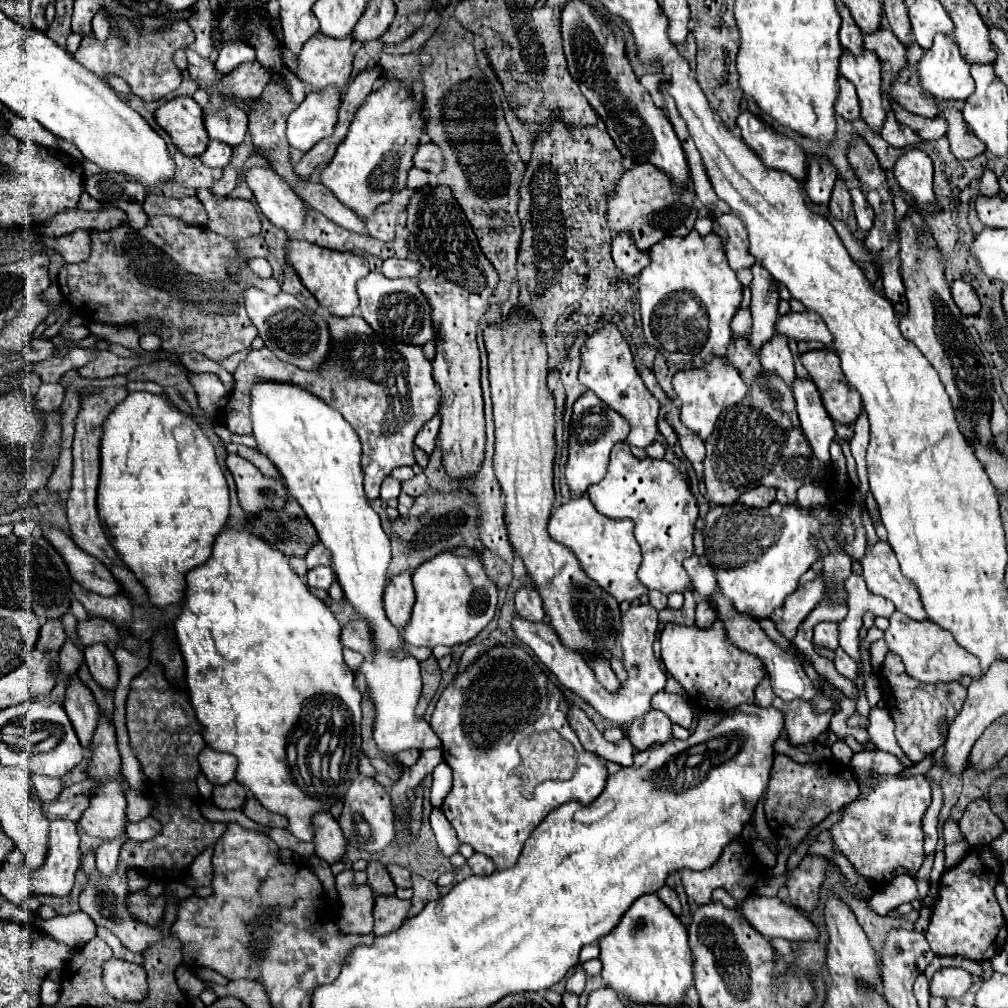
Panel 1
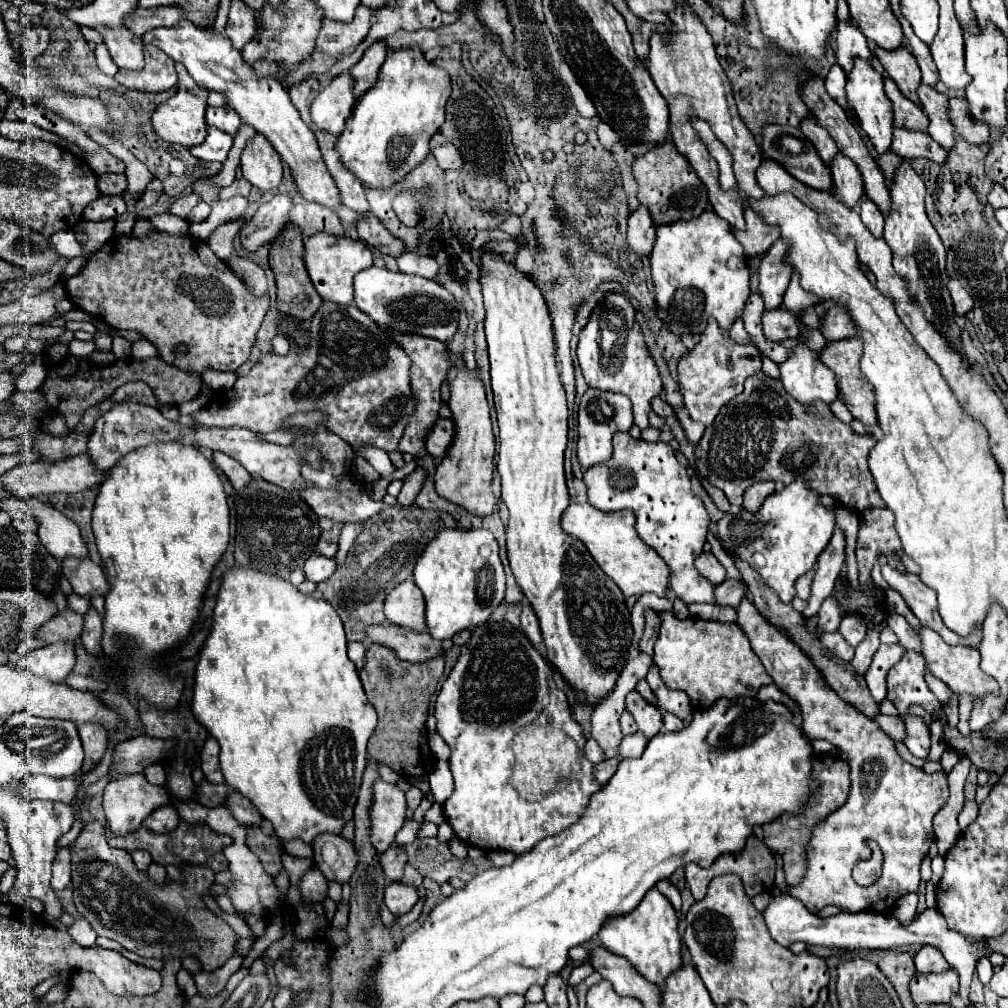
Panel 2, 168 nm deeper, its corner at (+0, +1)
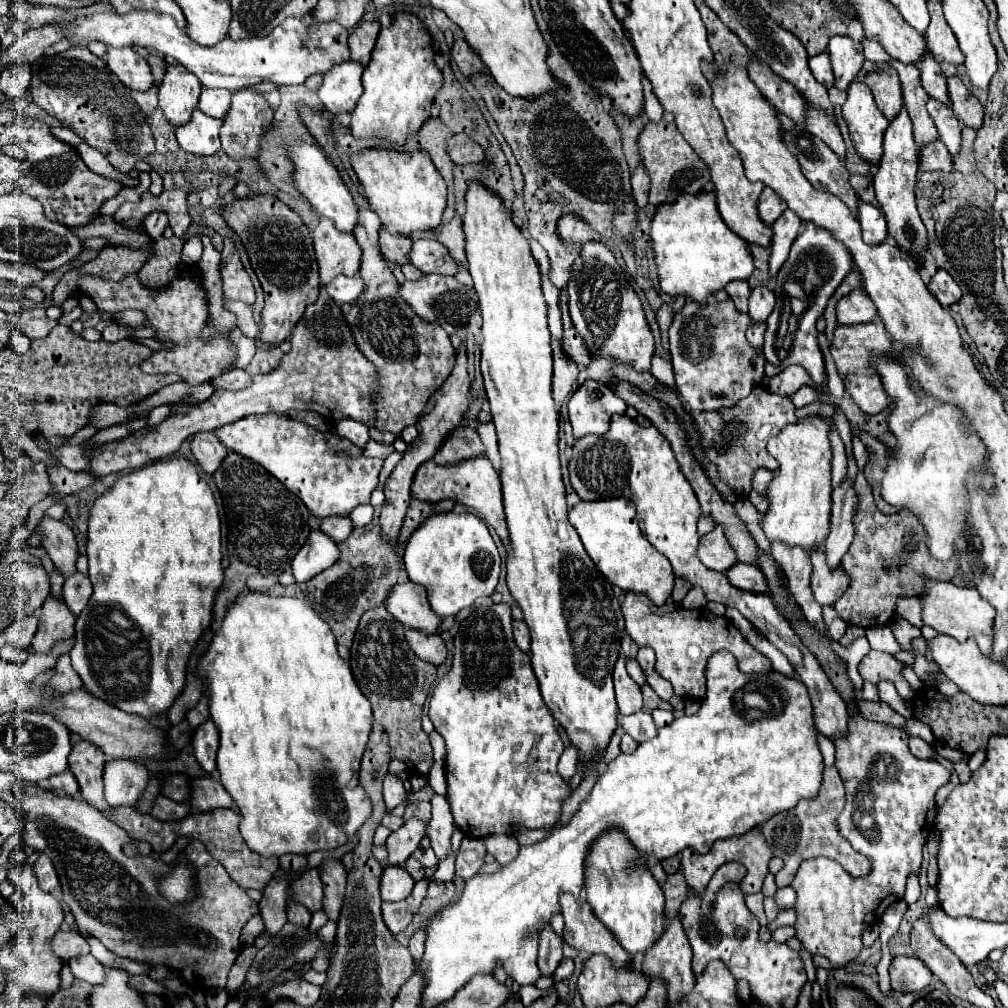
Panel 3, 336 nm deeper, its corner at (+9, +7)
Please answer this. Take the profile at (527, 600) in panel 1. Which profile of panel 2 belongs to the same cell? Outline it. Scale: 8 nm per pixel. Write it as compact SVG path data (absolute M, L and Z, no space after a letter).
M525 603L523 611L521 611L521 631L527 635L527 639L533 643L533 647L539 647L543 643L539 621L537 621L529 603Z

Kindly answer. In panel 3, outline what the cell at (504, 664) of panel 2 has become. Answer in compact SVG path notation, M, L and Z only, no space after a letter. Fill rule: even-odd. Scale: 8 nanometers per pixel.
M500 603L480 607L460 623L454 637L452 667L432 691L428 717L446 741L446 797L454 823L464 837L484 839L496 833L518 835L522 829L550 829L558 823L562 805L572 795L572 787L556 769L564 743L558 735L556 721L540 695L530 657L518 649L514 641L508 605ZM536 733L540 733L540 757L536 757L532 765L524 765L524 761L528 761L532 741L536 741Z

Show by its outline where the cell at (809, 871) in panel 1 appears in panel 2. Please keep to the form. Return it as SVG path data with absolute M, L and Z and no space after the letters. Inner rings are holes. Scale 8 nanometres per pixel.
M747 599L739 605L737 625L747 633L753 651L759 655L767 673L773 675L775 685L801 707L805 735L835 745L847 755L851 767L849 799L813 829L813 839L807 849L807 875L797 887L789 887L789 895L803 901L811 913L817 913L827 905L851 913L893 913L897 899L915 893L919 887L921 861L935 839L933 817L949 799L947 775L943 771L927 775L923 769L903 761L895 749L895 741L873 719L839 699L839 695L821 679L807 655L777 631L777 627L767 623ZM867 841L875 841L881 847L885 863L881 879L869 887L861 887L853 881L851 869L857 861L871 855Z

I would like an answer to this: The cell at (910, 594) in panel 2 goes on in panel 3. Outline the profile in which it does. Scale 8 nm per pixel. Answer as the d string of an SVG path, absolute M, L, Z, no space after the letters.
M922 577L922 621L936 629L938 633L946 633L956 641L964 643L966 639L974 639L984 655L988 655L988 633L992 633L992 605L984 603L984 599L976 593L974 587L958 587L950 581L934 581L930 577Z

